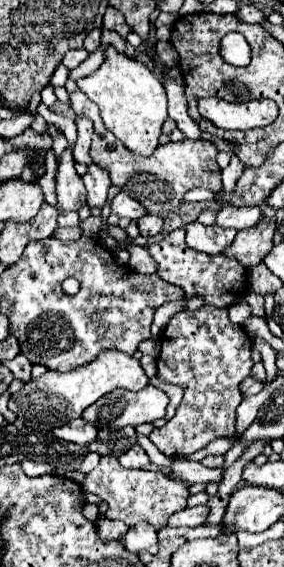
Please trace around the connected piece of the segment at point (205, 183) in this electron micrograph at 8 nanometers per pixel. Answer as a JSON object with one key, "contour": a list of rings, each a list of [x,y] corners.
{"contour":[[[77,89],[77,91],[69,93],[69,99],[71,99],[73,111],[77,115],[89,117],[95,125],[93,143],[91,143],[93,163],[103,165],[109,171],[113,185],[119,185],[131,197],[139,199],[141,205],[151,215],[167,217],[167,209],[169,209],[169,213],[173,213],[181,205],[183,195],[189,189],[201,187],[201,189],[207,189],[213,193],[221,189],[221,169],[217,165],[217,153],[219,151],[211,141],[193,141],[193,139],[185,139],[179,143],[169,141],[167,145],[159,145],[153,155],[141,157],[141,155],[135,155],[129,149],[125,149],[123,143],[111,131],[105,129],[105,125],[99,117],[97,105],[93,101],[89,101],[83,91]]]}

